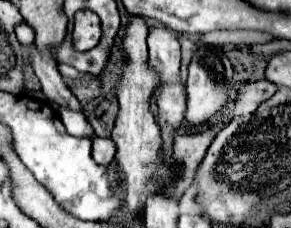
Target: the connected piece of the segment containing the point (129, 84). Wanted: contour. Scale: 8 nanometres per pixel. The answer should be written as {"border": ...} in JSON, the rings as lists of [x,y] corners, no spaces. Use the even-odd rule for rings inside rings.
{"border":[[[132,16],[126,26],[126,36],[124,36],[124,50],[126,50],[128,64],[122,74],[122,84],[116,88],[118,102],[120,102],[120,114],[118,114],[116,126],[112,130],[112,140],[116,142],[116,160],[122,166],[128,212],[136,212],[138,208],[142,208],[142,198],[154,190],[164,190],[164,192],[180,198],[192,184],[196,166],[200,164],[214,134],[218,132],[218,128],[212,128],[212,130],[206,130],[200,134],[180,132],[174,140],[172,158],[162,160],[160,130],[158,130],[156,120],[150,112],[150,96],[157,86],[157,80],[154,80],[154,74],[148,68],[146,36],[148,36],[146,22],[138,16]],[[126,180],[128,180],[128,186],[126,186]]]}

